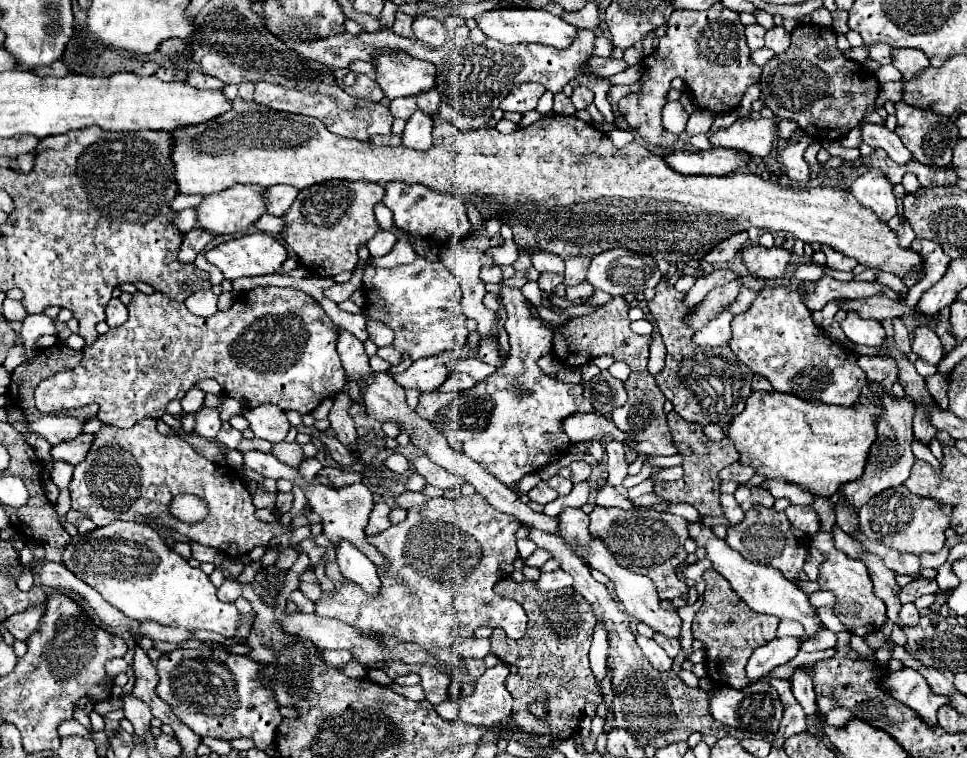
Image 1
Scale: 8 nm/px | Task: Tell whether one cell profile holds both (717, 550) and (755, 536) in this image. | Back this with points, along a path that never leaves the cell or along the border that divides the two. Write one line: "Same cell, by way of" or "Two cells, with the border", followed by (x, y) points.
Two cells, with the border (725, 539), (725, 542), (733, 550), (739, 552), (745, 560), (778, 568), (778, 571), (781, 571), (787, 580), (796, 582)

